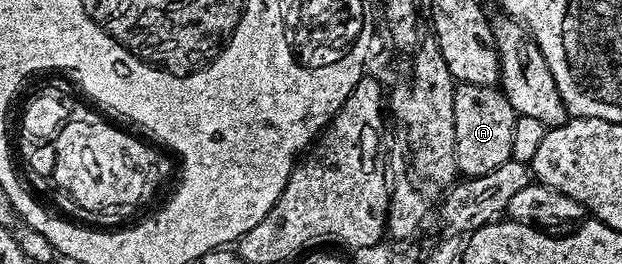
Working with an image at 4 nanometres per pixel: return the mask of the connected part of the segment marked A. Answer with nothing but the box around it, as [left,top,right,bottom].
[453,82,519,179]

